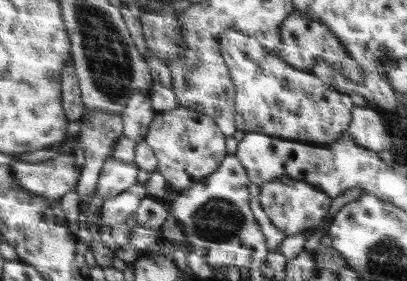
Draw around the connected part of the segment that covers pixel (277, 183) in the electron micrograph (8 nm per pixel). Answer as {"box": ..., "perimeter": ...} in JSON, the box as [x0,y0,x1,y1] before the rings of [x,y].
{"box":[260,177,332,236],"perimeter":[[[288,177],[276,179],[260,186],[260,204],[272,224],[285,232],[287,236],[294,236],[299,232],[318,227],[328,214],[332,198],[317,186],[302,180],[292,180]]]}

